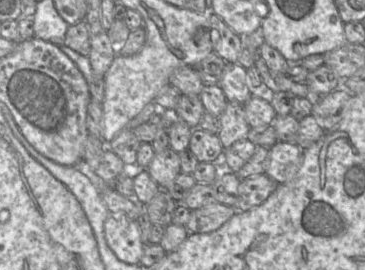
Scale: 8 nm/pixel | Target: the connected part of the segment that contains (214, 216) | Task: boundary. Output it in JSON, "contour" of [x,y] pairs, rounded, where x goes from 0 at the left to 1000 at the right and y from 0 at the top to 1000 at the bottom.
{"contour":[[[578,748],[526,778],[507,841],[518,867],[578,863],[611,841],[647,793],[644,767]]]}

